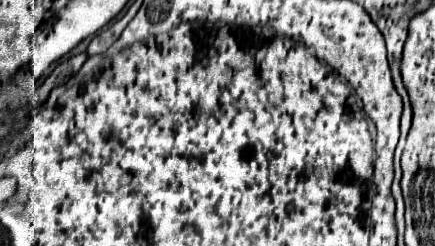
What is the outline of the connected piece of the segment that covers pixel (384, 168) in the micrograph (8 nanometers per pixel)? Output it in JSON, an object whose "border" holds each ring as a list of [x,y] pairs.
{"border":[[[382,159],[374,161],[374,183],[378,187],[378,195],[376,197],[384,197],[384,195],[392,195],[390,187],[392,187],[392,163],[382,163]]]}

